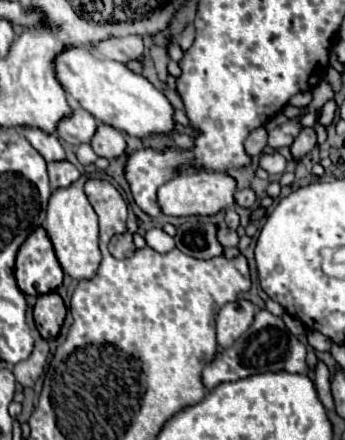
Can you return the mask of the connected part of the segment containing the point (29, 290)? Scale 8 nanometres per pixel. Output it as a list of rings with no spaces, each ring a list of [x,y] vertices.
[[[36,228],[16,256],[16,282],[24,294],[40,296],[62,284],[62,266],[44,228]]]

